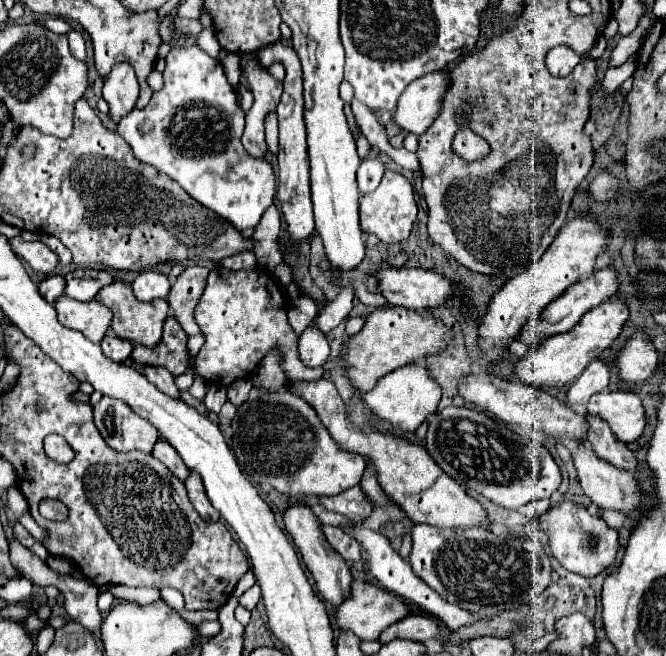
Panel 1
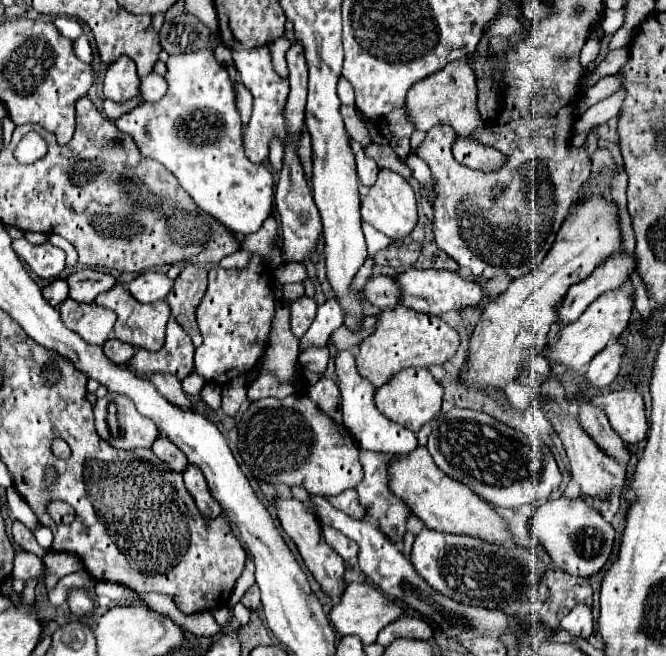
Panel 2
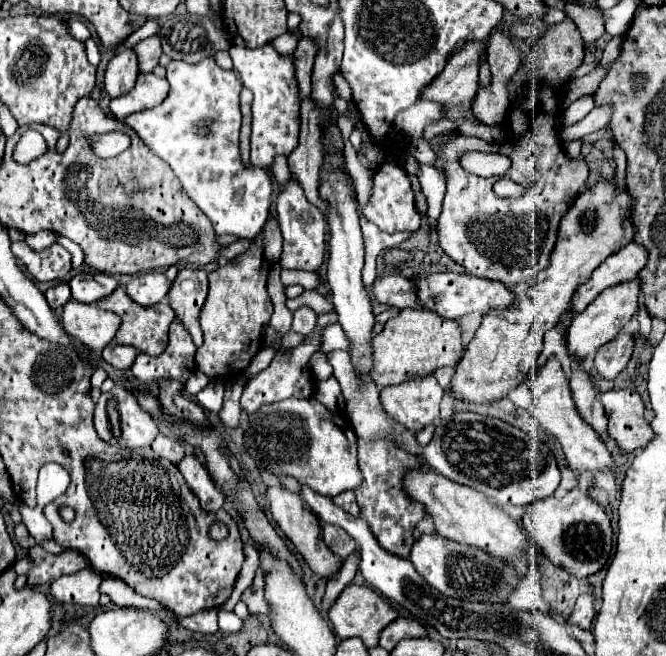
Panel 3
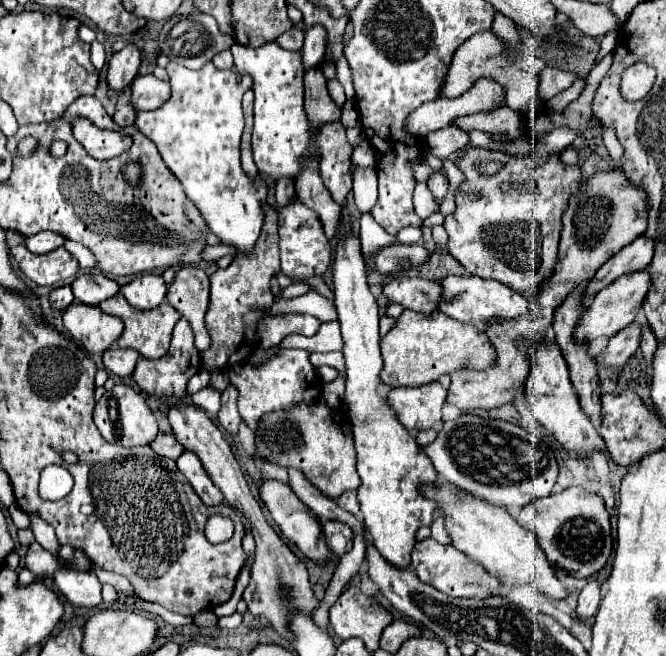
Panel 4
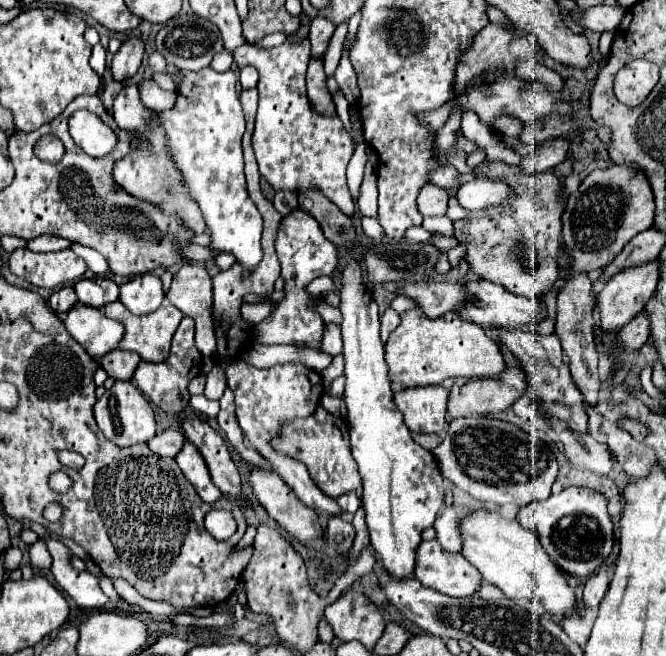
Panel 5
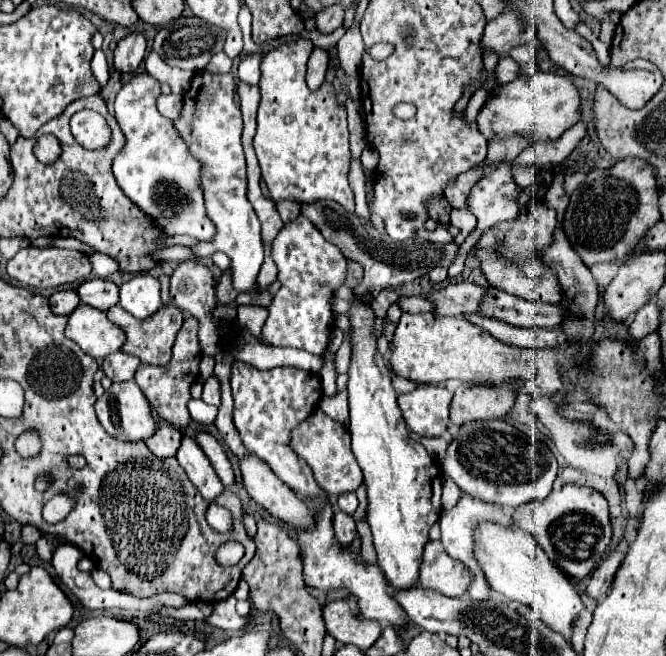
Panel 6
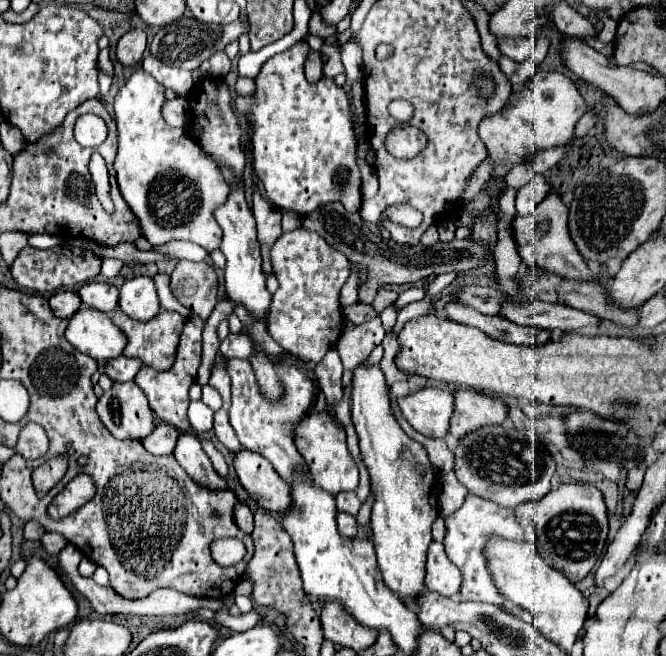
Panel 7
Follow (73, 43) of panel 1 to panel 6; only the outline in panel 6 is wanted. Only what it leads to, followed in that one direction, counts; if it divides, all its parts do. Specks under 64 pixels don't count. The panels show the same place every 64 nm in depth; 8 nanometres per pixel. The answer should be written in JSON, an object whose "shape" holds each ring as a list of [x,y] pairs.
{"shape":[[[96,50],[94,58],[92,58],[92,72],[94,72],[96,80],[98,80],[102,86],[106,86],[106,82],[110,80],[110,68],[108,68],[108,64],[106,64],[106,56],[104,56],[102,50]]]}

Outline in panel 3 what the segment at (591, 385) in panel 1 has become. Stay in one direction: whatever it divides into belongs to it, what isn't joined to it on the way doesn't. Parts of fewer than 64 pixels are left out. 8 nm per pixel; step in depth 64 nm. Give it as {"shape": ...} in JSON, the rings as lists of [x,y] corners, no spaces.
{"shape":[[[626,332],[618,334],[614,340],[600,346],[596,360],[594,360],[598,374],[608,380],[616,378],[616,374],[626,368],[630,356],[632,356],[632,350],[634,350],[634,340]]]}

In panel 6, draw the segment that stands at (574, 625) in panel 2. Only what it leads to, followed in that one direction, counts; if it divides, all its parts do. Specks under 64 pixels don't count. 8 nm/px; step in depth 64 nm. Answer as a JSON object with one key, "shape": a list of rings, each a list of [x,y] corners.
{"shape":[[[624,536],[622,542],[620,542],[614,550],[610,550],[608,556],[606,556],[606,558],[598,564],[598,568],[592,572],[590,582],[588,582],[588,588],[586,588],[586,592],[588,592],[592,598],[600,600],[600,598],[606,594],[606,590],[608,590],[614,574],[616,574],[616,570],[620,568],[622,560],[624,560],[626,548],[628,548],[628,540],[626,540],[626,536]]]}

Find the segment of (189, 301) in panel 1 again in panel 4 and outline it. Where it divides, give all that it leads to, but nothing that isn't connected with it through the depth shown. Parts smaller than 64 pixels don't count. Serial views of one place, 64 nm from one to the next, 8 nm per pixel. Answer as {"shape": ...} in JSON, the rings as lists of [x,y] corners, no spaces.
{"shape":[[[194,264],[182,266],[168,286],[166,298],[190,322],[196,342],[208,342],[210,336],[204,316],[210,302],[210,282],[206,272]]]}

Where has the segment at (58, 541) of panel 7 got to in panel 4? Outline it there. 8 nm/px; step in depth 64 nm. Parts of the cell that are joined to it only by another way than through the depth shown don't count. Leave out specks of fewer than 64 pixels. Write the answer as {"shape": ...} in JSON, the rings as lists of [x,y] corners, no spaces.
{"shape":[[[34,542],[30,544],[26,554],[26,568],[30,568],[36,574],[36,579],[44,579],[58,570],[58,558]]]}

